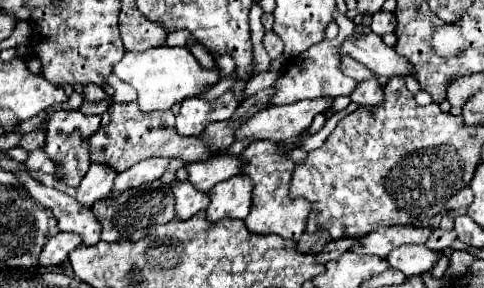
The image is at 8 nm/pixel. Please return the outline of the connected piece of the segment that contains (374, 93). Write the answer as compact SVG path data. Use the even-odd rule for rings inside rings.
M373 77L373 79L367 79L367 81L359 83L357 89L349 97L351 97L351 101L355 101L357 105L363 105L363 107L377 105L383 99L383 89L379 87L377 77Z

